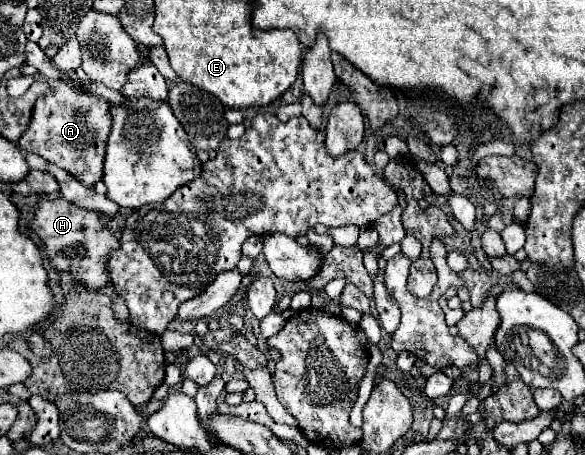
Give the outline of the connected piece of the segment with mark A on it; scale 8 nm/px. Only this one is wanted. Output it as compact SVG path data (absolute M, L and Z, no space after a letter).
M50 81L52 93L38 97L28 131L20 137L20 149L36 153L76 177L82 185L94 187L102 179L104 143L108 137L108 101L76 91L64 81Z

